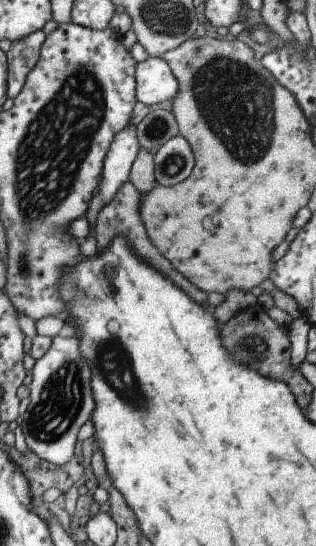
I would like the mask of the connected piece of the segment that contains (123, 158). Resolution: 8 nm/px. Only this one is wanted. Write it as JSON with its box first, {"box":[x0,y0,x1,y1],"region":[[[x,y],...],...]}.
{"box":[77,124,139,257],"region":[[[129,124],[125,129],[117,132],[112,138],[112,142],[109,144],[107,153],[104,157],[102,176],[100,183],[98,183],[96,192],[92,195],[90,202],[87,206],[87,211],[82,215],[82,219],[86,217],[90,225],[90,234],[85,239],[77,239],[78,244],[83,255],[92,257],[96,251],[97,240],[96,240],[96,225],[97,216],[102,212],[102,209],[109,205],[114,197],[118,194],[118,191],[129,181],[131,168],[133,167],[134,161],[139,153],[139,142],[137,139],[136,126]]]}

